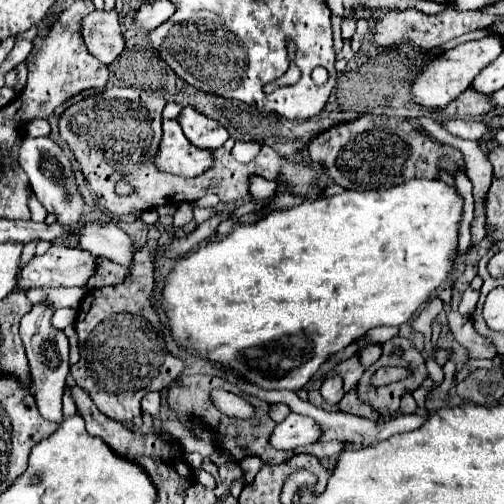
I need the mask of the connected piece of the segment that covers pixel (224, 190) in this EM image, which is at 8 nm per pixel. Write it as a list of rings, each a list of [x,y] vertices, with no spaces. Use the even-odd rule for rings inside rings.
[[[107,88],[99,94],[87,96],[75,104],[71,104],[59,116],[59,134],[69,144],[73,158],[79,162],[79,168],[89,182],[89,188],[97,194],[99,204],[115,216],[123,216],[129,212],[143,212],[163,204],[179,204],[179,202],[195,202],[203,198],[207,192],[217,192],[223,202],[235,202],[243,198],[249,190],[249,178],[261,176],[267,180],[285,178],[293,184],[293,190],[299,196],[321,198],[315,194],[317,176],[323,170],[315,170],[313,164],[293,162],[279,158],[271,146],[261,146],[259,154],[249,162],[237,162],[231,152],[225,148],[212,150],[213,166],[197,178],[179,178],[173,174],[159,172],[153,164],[159,146],[161,132],[161,110],[165,106],[165,98],[157,94],[149,94],[137,88]],[[125,180],[137,188],[131,196],[117,196],[113,192],[115,184]]]

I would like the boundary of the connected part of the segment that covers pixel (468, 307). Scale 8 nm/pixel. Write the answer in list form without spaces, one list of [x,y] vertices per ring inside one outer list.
[[[467,288],[467,290],[465,290],[465,294],[463,294],[463,300],[461,300],[461,304],[459,304],[459,314],[469,316],[469,314],[475,310],[477,300],[479,300],[479,292],[475,292],[475,290]]]

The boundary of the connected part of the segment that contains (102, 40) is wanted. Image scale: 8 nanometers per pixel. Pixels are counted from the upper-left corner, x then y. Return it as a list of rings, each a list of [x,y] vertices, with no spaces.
[[[91,12],[81,22],[81,38],[85,40],[89,52],[99,58],[105,66],[113,64],[115,58],[123,52],[125,40],[121,34],[117,12]]]

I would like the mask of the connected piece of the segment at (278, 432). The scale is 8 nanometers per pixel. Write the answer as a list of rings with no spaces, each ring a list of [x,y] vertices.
[[[291,412],[281,424],[277,424],[271,446],[277,450],[295,450],[299,446],[315,444],[321,438],[321,428],[309,416]]]

